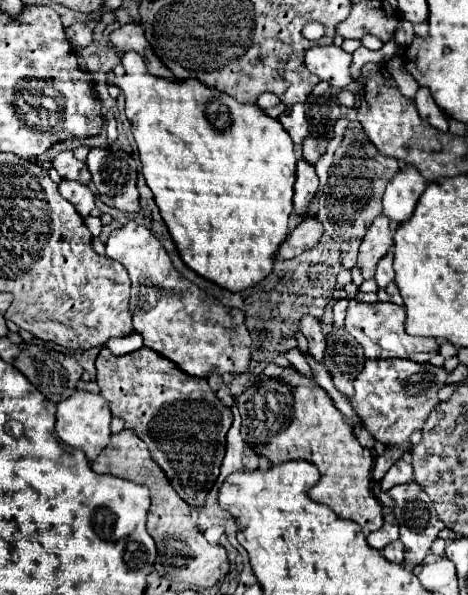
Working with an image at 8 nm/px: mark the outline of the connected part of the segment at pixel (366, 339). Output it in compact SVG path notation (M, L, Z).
M349 300L349 310L345 318L345 330L363 346L365 358L407 358L413 362L429 362L433 354L425 354L417 346L417 338L409 336L403 330L403 316L405 308L397 306L393 302L375 302L375 304L359 304L355 300Z

